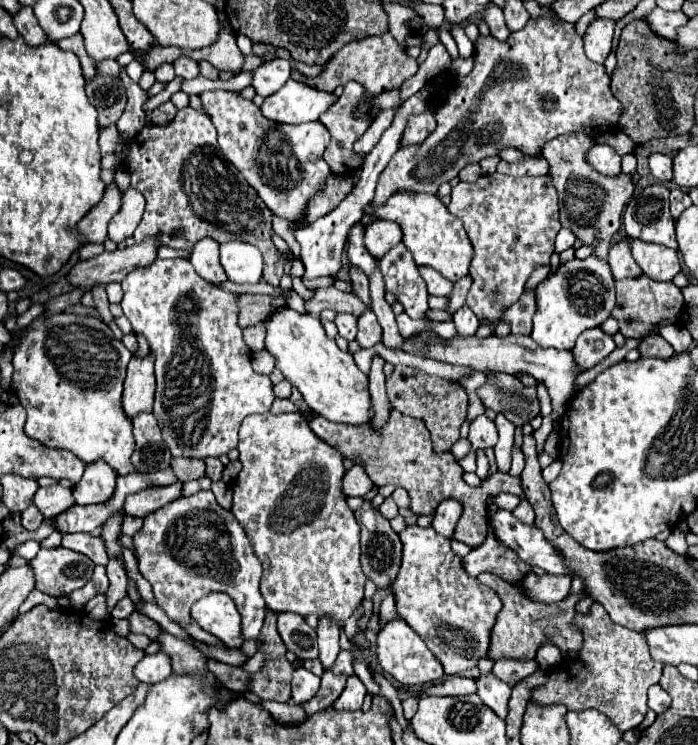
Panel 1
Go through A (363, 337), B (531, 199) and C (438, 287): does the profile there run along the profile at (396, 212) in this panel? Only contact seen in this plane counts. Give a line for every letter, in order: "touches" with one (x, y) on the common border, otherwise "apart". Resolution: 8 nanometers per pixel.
A: apart
B: touches (466, 232)
C: touches (438, 272)

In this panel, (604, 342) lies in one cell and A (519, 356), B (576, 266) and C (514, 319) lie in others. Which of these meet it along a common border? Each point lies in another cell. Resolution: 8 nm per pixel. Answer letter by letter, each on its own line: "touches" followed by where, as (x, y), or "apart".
A: touches (574, 358)
B: touches (581, 332)
C: apart

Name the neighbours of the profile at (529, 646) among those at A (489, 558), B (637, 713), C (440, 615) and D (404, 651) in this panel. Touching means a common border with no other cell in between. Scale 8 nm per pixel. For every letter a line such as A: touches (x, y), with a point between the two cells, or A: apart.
A: touches (499, 577)
B: touches (581, 640)
C: touches (497, 612)
D: apart

